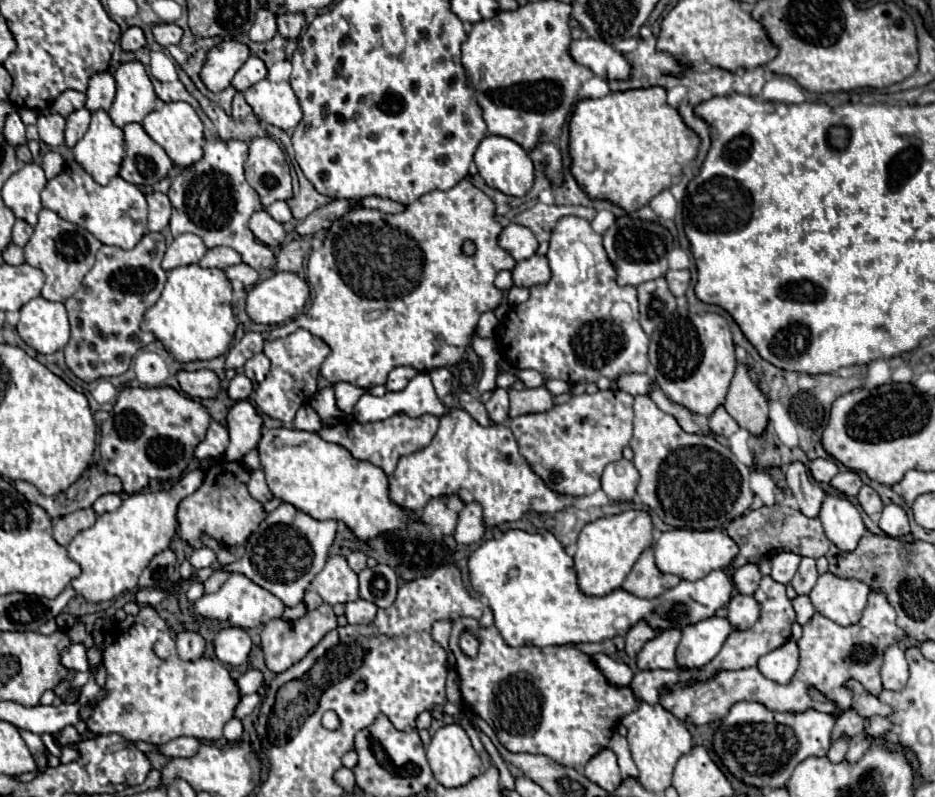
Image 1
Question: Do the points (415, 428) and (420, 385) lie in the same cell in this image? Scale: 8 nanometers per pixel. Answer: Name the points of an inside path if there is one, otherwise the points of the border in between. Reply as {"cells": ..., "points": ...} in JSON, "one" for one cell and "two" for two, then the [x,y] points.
{"cells":"two","points":[[348,417],[349,420],[354,420],[358,423],[375,423],[399,414],[406,414],[411,418],[430,414],[439,418]]}

